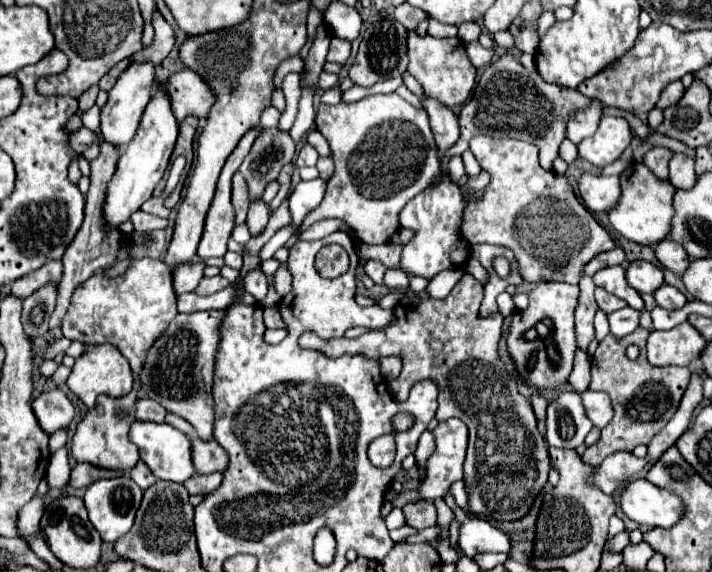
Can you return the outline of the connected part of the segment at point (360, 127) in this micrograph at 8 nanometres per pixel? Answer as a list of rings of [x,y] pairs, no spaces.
[[[368,95],[356,103],[320,105],[316,115],[316,129],[328,139],[334,159],[334,175],[328,181],[326,197],[318,209],[314,209],[302,223],[300,231],[306,231],[312,223],[328,217],[344,219],[356,237],[364,243],[386,243],[398,231],[398,213],[402,207],[430,187],[440,175],[440,159],[434,143],[434,135],[428,125],[428,113],[404,101],[400,95]]]

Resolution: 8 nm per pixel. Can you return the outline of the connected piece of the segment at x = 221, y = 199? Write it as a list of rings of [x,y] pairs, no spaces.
[[[250,129],[248,133],[244,133],[244,137],[238,141],[236,149],[230,153],[230,157],[226,159],[226,163],[222,167],[218,187],[216,187],[216,197],[212,201],[212,209],[208,211],[204,235],[202,235],[202,241],[198,247],[200,257],[224,257],[224,253],[228,251],[226,243],[234,229],[234,215],[236,215],[234,207],[230,203],[232,175],[238,171],[240,163],[248,155],[248,151],[258,135],[260,135],[260,129]]]

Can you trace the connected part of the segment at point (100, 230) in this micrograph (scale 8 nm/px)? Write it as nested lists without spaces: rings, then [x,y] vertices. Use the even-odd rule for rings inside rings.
[[[104,141],[100,145],[100,157],[90,163],[92,175],[90,175],[90,191],[88,191],[86,207],[84,207],[84,223],[78,229],[74,241],[68,245],[68,249],[66,249],[66,253],[62,257],[64,275],[62,275],[62,281],[60,281],[60,287],[58,287],[58,305],[56,305],[54,313],[50,315],[50,329],[58,327],[62,323],[62,317],[70,307],[70,297],[78,289],[78,285],[82,285],[88,277],[92,277],[96,273],[96,269],[106,269],[116,261],[122,233],[118,229],[106,225],[104,215],[102,215],[102,207],[104,207],[104,199],[106,199],[106,187],[108,187],[108,183],[110,183],[110,179],[112,179],[112,175],[116,171],[118,157],[120,157],[120,149],[116,145]]]

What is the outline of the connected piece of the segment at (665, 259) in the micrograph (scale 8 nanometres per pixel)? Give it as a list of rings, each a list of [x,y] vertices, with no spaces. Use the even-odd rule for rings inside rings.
[[[664,239],[662,245],[656,245],[656,257],[666,269],[670,269],[676,275],[682,275],[690,265],[690,257],[684,251],[684,247],[672,239]]]

